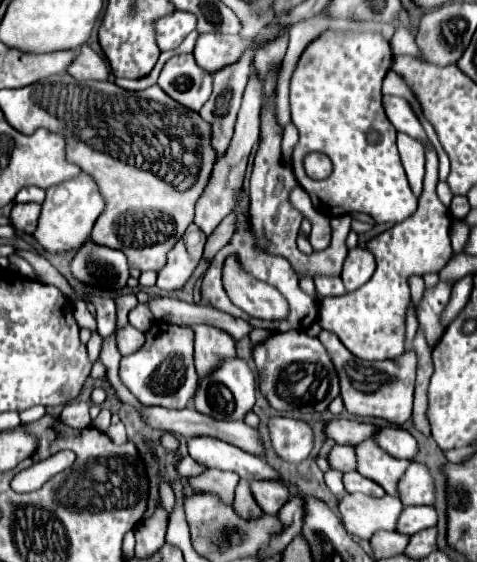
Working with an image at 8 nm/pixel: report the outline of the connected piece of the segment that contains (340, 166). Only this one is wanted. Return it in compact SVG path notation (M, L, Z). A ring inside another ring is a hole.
M325 32L303 52L297 70L291 80L291 118L299 130L299 142L293 152L293 172L297 182L309 192L313 206L325 216L343 216L349 212L365 212L375 222L397 224L409 218L417 210L417 198L413 196L405 170L399 160L395 144L395 128L387 120L381 106L381 80L389 72L393 54L389 40L375 32L339 34ZM309 152L325 152L333 162L333 172L325 180L305 178L303 158Z

